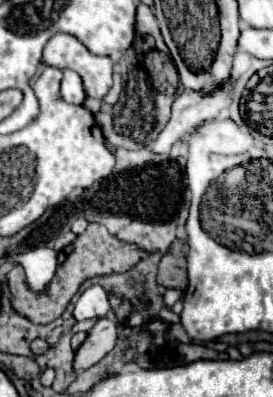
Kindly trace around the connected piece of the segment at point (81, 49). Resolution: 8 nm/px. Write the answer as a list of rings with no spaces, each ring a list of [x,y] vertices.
[[[57,33],[47,41],[43,63],[57,69],[77,71],[87,87],[87,95],[93,95],[93,99],[99,101],[103,101],[113,85],[113,61],[109,61],[109,57],[93,57],[81,41],[67,33]]]

